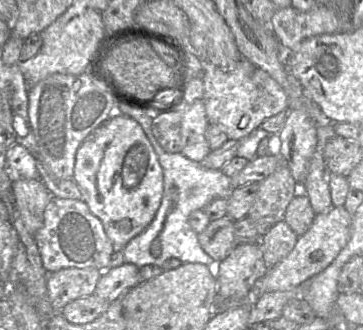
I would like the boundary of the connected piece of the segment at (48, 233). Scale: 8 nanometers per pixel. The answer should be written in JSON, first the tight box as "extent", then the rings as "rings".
{"extent":[34,197,115,273],"rings":[[[51,197],[44,211],[44,224],[34,234],[43,267],[53,273],[65,268],[96,268],[100,271],[107,270],[110,259],[115,249],[108,238],[102,222],[94,216],[87,203],[83,200],[62,199]]]}

